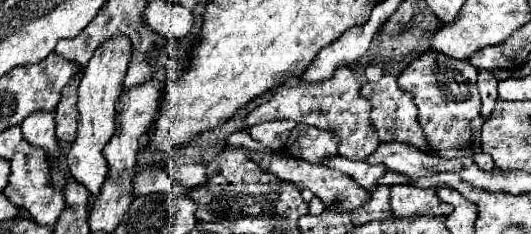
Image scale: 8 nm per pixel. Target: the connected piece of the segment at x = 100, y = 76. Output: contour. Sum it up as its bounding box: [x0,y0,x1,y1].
[67,35,131,205]

